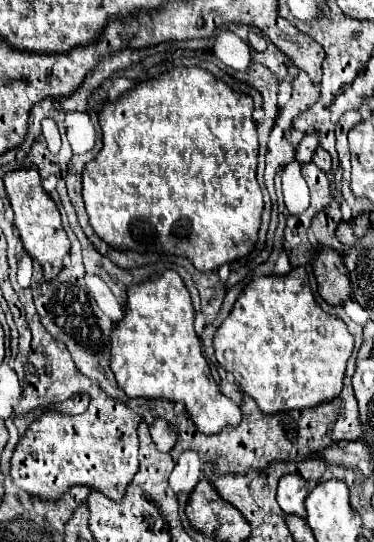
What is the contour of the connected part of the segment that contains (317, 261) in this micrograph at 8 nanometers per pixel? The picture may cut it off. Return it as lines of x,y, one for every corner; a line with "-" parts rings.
318,250
314,254
314,274
318,280
318,294
332,306
344,306
346,300
352,298
352,282
348,276
348,270
342,262
340,254
334,254
334,250

